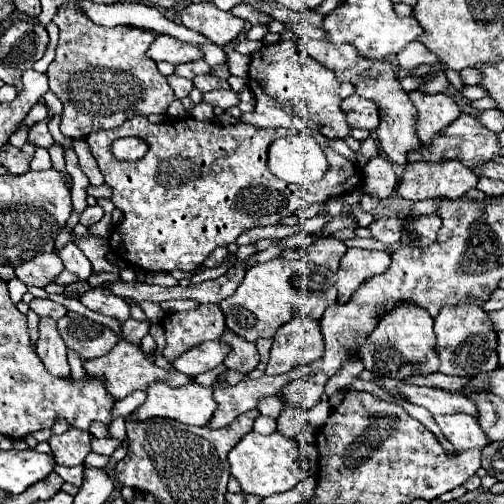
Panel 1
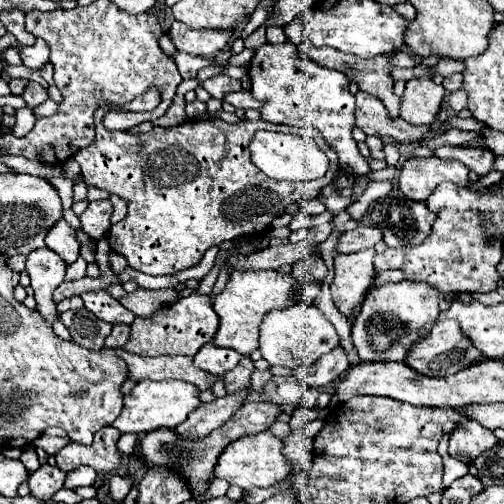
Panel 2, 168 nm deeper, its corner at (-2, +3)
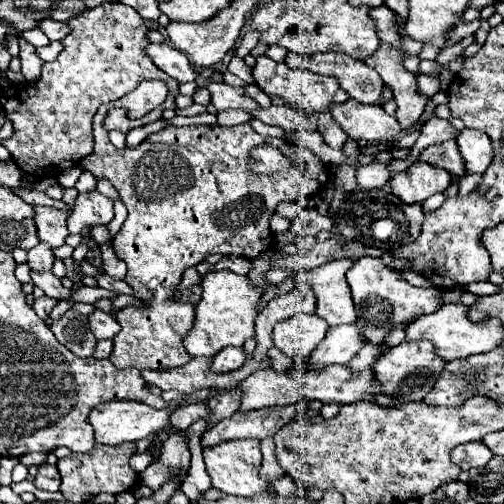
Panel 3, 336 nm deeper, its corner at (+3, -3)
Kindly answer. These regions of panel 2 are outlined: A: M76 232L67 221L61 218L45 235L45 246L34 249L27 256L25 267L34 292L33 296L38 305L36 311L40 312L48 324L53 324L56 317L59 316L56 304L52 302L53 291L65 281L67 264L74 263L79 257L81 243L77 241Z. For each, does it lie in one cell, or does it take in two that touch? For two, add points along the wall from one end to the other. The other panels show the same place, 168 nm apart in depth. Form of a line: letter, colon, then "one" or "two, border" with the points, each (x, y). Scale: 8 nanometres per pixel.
A: two, border (45, 246), (51, 248), (66, 264)

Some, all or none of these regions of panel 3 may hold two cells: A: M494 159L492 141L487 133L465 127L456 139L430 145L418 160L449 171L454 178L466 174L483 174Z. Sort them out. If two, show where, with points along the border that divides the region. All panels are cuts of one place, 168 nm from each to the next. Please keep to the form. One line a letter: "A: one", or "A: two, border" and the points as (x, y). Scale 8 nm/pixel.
A: two, border (456, 139), (455, 142), (463, 159), (465, 172)

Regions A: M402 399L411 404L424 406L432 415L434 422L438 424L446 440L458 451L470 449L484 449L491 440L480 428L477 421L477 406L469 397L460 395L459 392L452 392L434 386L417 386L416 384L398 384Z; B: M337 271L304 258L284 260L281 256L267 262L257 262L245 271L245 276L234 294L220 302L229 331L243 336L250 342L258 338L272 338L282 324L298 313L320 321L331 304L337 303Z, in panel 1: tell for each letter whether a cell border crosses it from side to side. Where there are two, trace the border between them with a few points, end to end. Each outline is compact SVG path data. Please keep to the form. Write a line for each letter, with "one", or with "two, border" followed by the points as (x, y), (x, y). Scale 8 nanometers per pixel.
A: two, border (433, 415), (463, 411), (476, 417)
B: one

